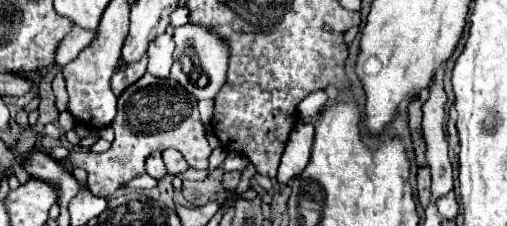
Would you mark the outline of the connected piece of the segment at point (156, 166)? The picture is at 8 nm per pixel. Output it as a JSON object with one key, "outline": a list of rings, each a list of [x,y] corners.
{"outline":[[[161,153],[149,155],[149,157],[147,157],[145,167],[147,167],[147,173],[149,173],[153,179],[163,179],[163,177],[165,177],[165,173],[167,173],[165,163],[163,163],[163,159],[161,159]]]}

